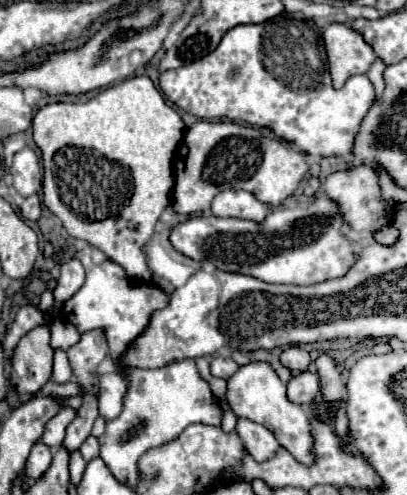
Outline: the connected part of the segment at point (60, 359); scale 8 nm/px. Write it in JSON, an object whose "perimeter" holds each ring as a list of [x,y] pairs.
{"perimeter":[[[55,349],[55,355],[53,355],[53,381],[55,383],[69,383],[71,381],[71,365],[69,365],[69,359],[65,355],[65,351],[61,349]]]}

